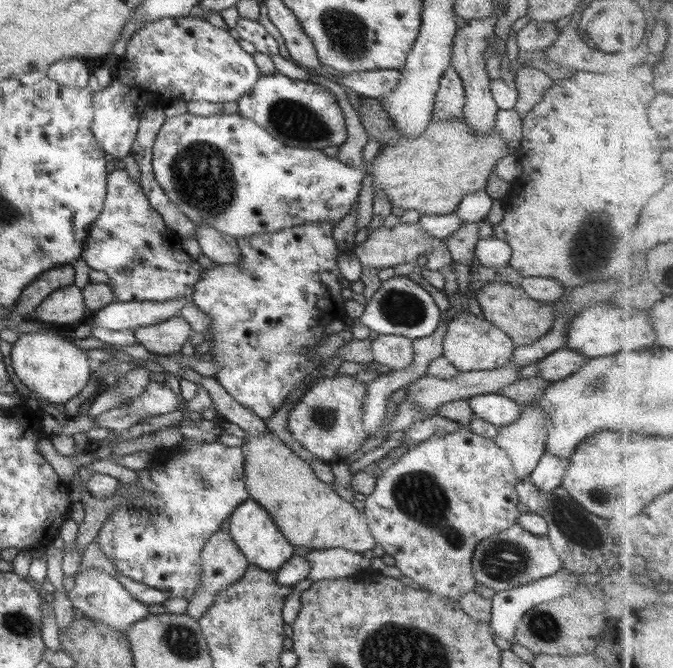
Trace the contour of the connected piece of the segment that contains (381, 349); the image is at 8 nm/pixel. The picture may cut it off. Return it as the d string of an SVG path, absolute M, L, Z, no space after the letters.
M378 335L371 340L374 361L392 369L404 369L414 364L412 340L404 336Z

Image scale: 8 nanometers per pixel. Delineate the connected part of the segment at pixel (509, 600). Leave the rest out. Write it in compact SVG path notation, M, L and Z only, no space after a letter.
M563 568L554 576L538 579L505 591L497 591L491 600L491 619L489 620L495 636L514 643L515 631L519 628L524 614L537 604L551 602L555 598L572 593L578 587L577 575L577 573Z

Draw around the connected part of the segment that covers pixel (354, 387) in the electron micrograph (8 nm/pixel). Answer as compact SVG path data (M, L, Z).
M338 374L316 381L306 389L302 398L290 410L287 419L288 430L302 446L316 458L331 464L344 461L364 444L368 430L362 422L362 407L366 398L366 383L349 374Z

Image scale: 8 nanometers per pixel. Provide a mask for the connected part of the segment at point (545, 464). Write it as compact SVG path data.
M544 452L530 474L532 484L543 492L553 492L563 481L568 464L568 458L560 458L560 456L552 456L550 452Z

